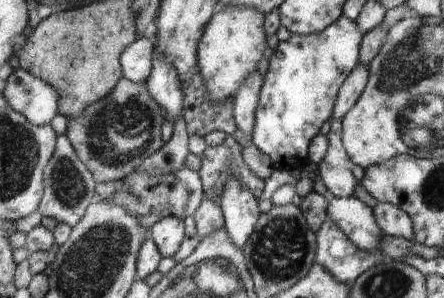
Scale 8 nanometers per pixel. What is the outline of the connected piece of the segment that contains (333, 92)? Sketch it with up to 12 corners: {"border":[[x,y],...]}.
{"border":[[342,17],[280,42],[262,81],[253,144],[299,173],[360,64]]}

